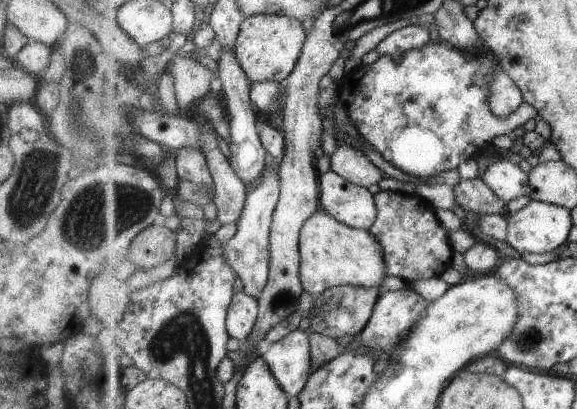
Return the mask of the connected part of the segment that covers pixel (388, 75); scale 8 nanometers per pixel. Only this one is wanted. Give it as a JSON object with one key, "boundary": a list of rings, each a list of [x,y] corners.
{"boundary":[[[439,38],[436,42],[426,42],[426,46],[418,50],[408,50],[399,58],[381,56],[372,65],[357,67],[346,75],[339,86],[341,98],[352,99],[344,109],[344,118],[350,121],[361,139],[374,147],[386,161],[408,175],[429,179],[440,172],[457,169],[462,162],[470,162],[480,152],[491,147],[494,138],[512,134],[518,126],[524,126],[528,120],[539,116],[538,110],[525,101],[506,118],[494,116],[493,110],[490,110],[490,84],[498,70],[496,62],[500,62],[486,48],[482,38],[476,50],[480,56],[466,54],[464,50]]]}

